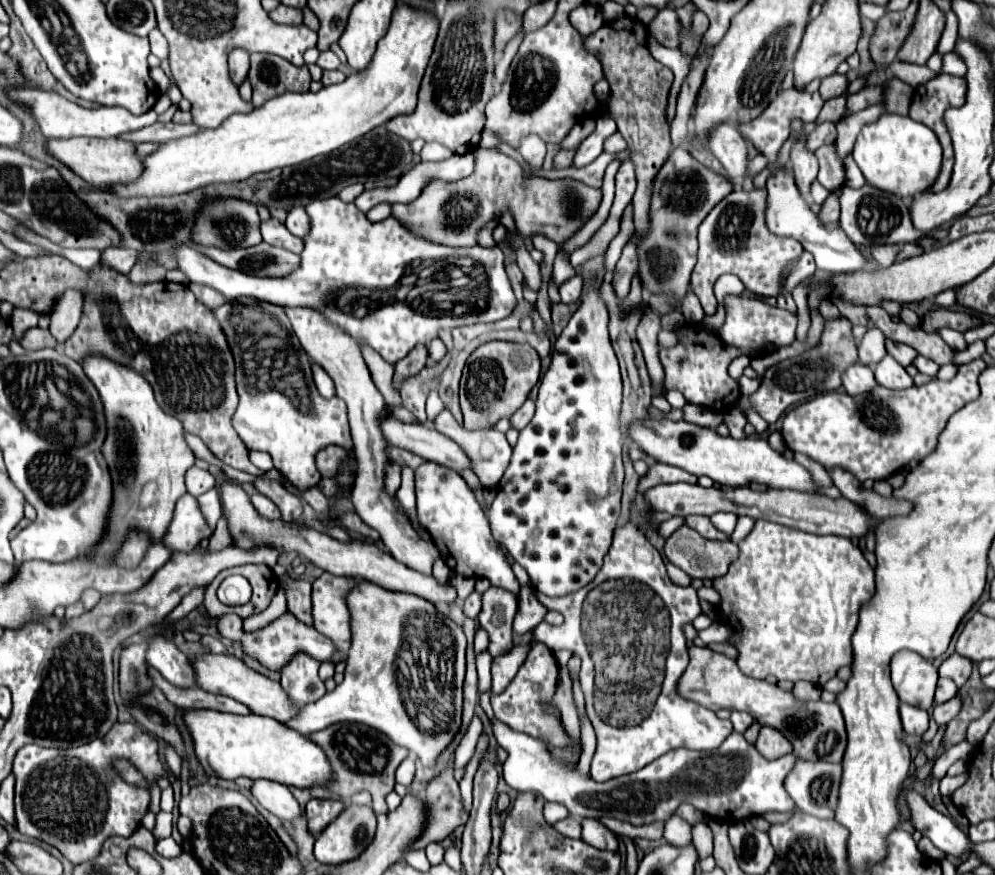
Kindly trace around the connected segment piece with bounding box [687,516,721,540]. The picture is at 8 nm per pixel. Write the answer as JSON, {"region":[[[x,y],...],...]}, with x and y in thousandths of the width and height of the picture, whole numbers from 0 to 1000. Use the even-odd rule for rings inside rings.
{"region":[[[692,590],[690,599],[694,599],[694,603],[698,603],[698,606],[703,606],[709,615],[715,615],[715,617],[725,615],[725,610],[719,613],[719,601],[713,597],[711,590]]]}

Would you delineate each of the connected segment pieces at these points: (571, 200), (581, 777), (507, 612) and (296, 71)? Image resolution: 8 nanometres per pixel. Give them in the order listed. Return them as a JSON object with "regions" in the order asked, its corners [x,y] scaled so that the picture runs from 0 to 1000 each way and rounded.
{"regions":[[[[481,169],[479,192],[471,203],[447,208],[435,203],[427,210],[421,226],[411,233],[393,233],[393,247],[403,254],[413,267],[429,272],[445,281],[477,281],[481,263],[493,254],[504,251],[506,245],[514,245],[518,261],[526,270],[538,265],[566,279],[600,242],[604,233],[604,217],[592,215],[582,206],[564,203],[548,206],[540,201],[528,201],[524,190],[504,176],[499,169]]],[[[493,821],[491,825],[499,850],[512,859],[512,866],[506,873],[510,896],[524,905],[538,903],[550,917],[564,917],[570,921],[572,930],[580,935],[612,933],[636,944],[648,944],[654,939],[670,939],[684,919],[694,919],[713,935],[739,939],[771,928],[793,928],[799,923],[795,910],[787,901],[787,889],[793,885],[799,862],[771,869],[747,843],[747,839],[741,837],[737,837],[717,859],[680,855],[640,882],[614,889],[610,894],[598,894],[592,885],[584,885],[578,873],[560,869],[544,846],[520,837],[499,821]]],[[[491,672],[485,681],[481,713],[491,725],[491,745],[504,750],[516,741],[516,706],[520,699],[520,683],[506,672]]],[[[252,62],[250,94],[254,98],[254,121],[262,121],[286,105],[309,105],[313,85],[309,75],[294,75],[280,64]]]]}

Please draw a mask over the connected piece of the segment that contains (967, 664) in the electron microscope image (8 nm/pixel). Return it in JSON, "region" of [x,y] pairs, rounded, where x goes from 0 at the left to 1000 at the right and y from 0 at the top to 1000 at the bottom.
{"region":[[[960,745],[952,754],[948,754],[948,759],[944,761],[944,773],[956,775],[966,786],[972,779],[972,775],[976,773],[976,766],[978,766],[978,754]]]}

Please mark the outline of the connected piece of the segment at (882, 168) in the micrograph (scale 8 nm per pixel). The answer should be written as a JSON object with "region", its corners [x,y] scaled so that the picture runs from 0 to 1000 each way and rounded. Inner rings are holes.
{"region":[[[889,128],[881,139],[867,144],[857,169],[857,181],[875,213],[906,226],[918,226],[920,222],[936,215],[944,201],[946,165],[932,144],[916,137],[914,133]]]}

